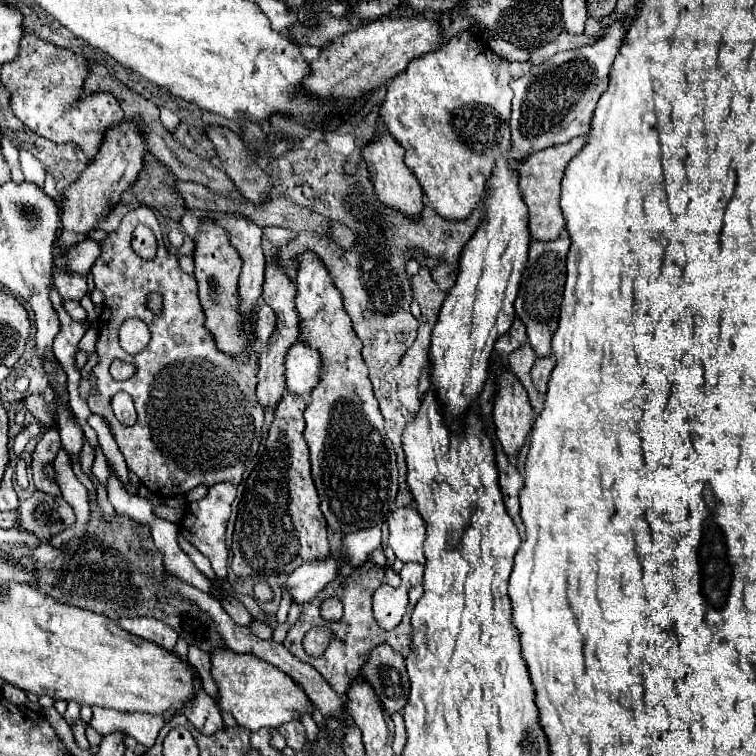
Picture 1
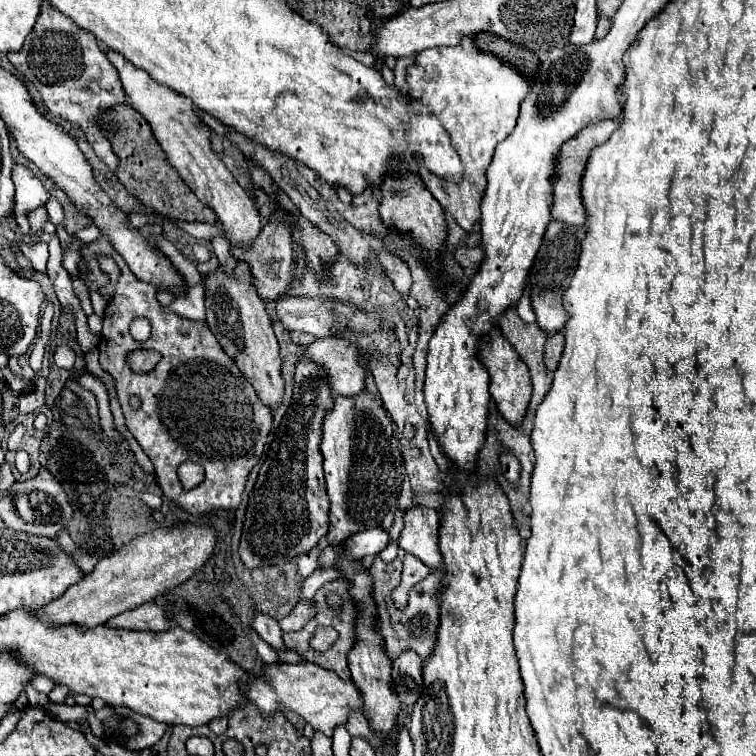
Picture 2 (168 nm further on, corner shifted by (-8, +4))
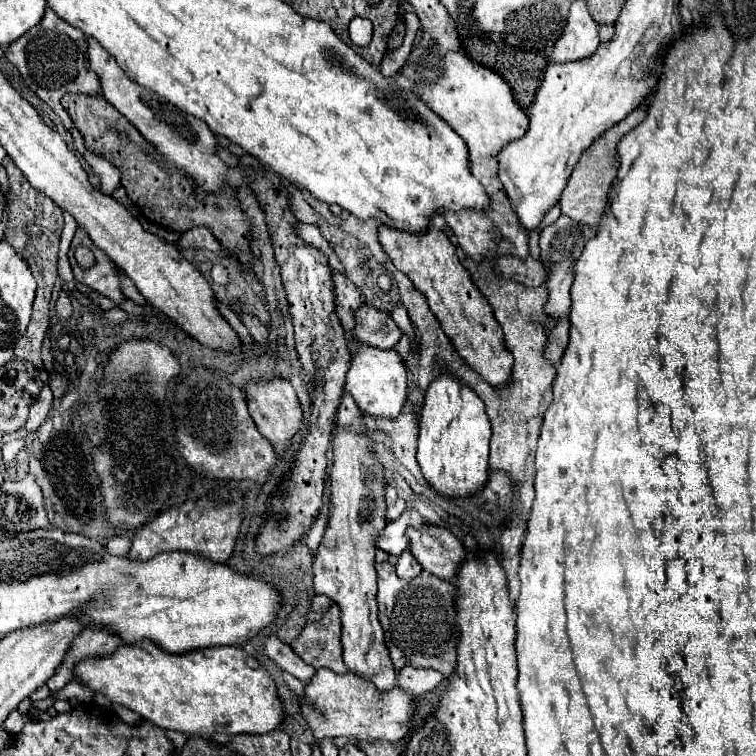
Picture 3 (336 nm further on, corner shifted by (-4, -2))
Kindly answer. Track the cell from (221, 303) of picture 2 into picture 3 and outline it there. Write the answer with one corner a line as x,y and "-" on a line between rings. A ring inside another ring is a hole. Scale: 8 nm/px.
274,377
270,381
260,381
260,383
246,385
244,393
246,393
246,399
248,399
250,415
252,415
254,423
256,423
256,427
258,427
258,431
262,433
262,437
266,437
272,443
276,455
284,457
286,449
292,447
292,437
304,425
304,411
302,411
300,401
296,399
294,387
290,385
290,381

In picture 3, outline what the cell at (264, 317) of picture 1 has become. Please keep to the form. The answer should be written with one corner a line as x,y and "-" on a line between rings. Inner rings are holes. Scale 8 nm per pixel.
372,305
360,307
356,319
358,323
354,335
358,335
358,339
366,345
374,345
378,349
392,349
402,337
402,331
396,327
394,319
386,311

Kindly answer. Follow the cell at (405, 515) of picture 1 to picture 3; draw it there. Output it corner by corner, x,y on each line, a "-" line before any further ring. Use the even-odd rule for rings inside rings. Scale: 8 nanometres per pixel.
426,525
422,529
408,529
410,551
418,563
440,579
452,581
466,559
464,545
448,529

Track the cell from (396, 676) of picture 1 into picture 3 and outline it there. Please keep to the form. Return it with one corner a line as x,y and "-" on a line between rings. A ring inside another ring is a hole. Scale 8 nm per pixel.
404,667
398,673
398,685
412,693
412,695
422,695
432,691
438,683
442,681
442,673
434,671
434,669
416,669
416,667

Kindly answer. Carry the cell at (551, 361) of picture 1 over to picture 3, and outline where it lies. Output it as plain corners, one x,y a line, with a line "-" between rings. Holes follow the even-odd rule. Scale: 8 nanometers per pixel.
568,315
562,319
556,319
556,325
552,327
546,343
546,357
552,363
558,363
568,347
568,331
570,331
570,319

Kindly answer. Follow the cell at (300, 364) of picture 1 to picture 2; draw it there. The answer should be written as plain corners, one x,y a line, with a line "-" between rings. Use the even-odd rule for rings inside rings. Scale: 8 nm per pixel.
324,337
306,345
298,359
308,359
326,371
326,383
334,397
358,395
364,385
364,369
354,341
342,337

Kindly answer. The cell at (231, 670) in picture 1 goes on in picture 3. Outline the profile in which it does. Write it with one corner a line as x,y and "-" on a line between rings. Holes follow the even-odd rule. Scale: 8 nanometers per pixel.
320,669
306,685
306,701
302,701
302,715
314,731
316,741
334,737
356,737
360,741
402,741
412,729
412,715
416,711
416,697
402,691
398,685
390,691
378,691
370,681
356,673
338,675
330,669

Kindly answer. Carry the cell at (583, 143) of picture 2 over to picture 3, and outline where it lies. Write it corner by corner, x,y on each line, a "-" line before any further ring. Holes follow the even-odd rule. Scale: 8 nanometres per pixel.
646,105
638,107
636,111
632,111
626,119
622,119
622,123
616,123
614,127
610,127
610,131
604,131
578,159
568,183
566,183
566,189
562,191
562,197
560,197
560,209
564,215
576,219
578,223
582,225
590,225
590,227
598,227
600,223
600,217
606,209
606,203
608,203
608,189
614,181
614,175
618,171
618,151
616,151
616,145
618,141
628,133
632,131
638,123
642,123
646,119

